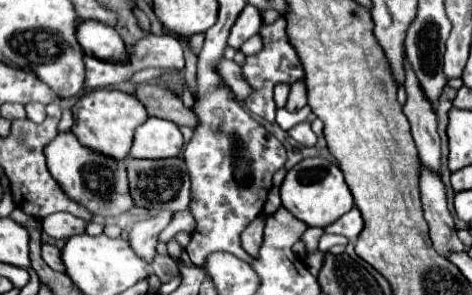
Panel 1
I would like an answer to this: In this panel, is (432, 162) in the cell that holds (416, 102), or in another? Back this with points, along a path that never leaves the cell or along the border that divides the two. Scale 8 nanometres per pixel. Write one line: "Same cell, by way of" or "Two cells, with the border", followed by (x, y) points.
Same cell, by way of (422, 124)

